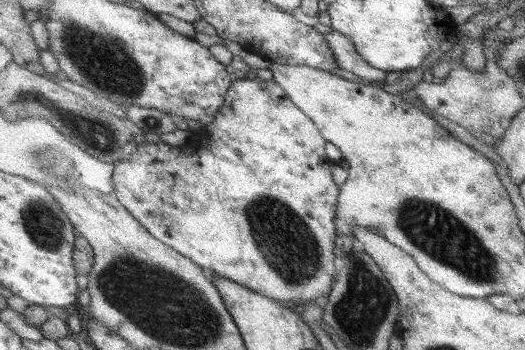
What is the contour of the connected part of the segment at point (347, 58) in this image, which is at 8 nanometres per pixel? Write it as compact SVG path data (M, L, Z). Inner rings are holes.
M333 29L326 34L331 47L337 54L340 67L353 72L357 77L371 82L371 84L381 85L387 81L387 72L371 65L360 53L356 43L348 35L341 33L338 29Z

